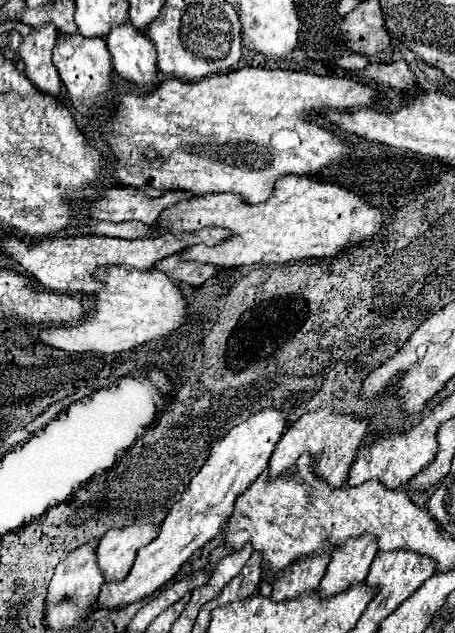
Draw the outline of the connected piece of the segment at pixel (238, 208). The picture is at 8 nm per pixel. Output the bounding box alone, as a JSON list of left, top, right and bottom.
[154,175,382,267]

